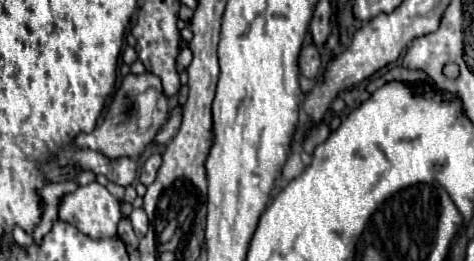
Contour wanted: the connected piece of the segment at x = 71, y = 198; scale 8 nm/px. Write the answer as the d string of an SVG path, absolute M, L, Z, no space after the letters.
M99 182L79 186L73 194L63 196L59 206L59 218L73 224L89 238L113 238L117 234L117 222L121 218L119 202Z

